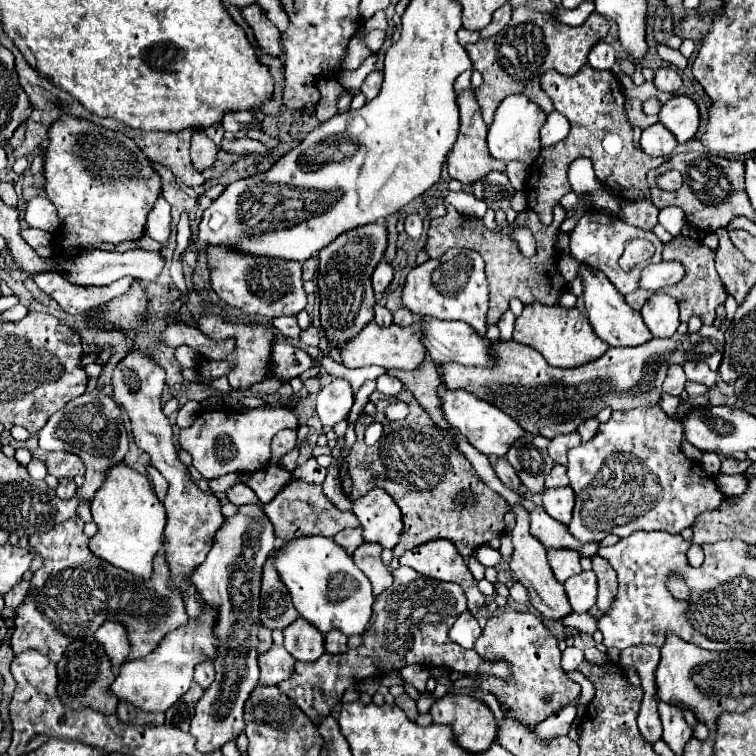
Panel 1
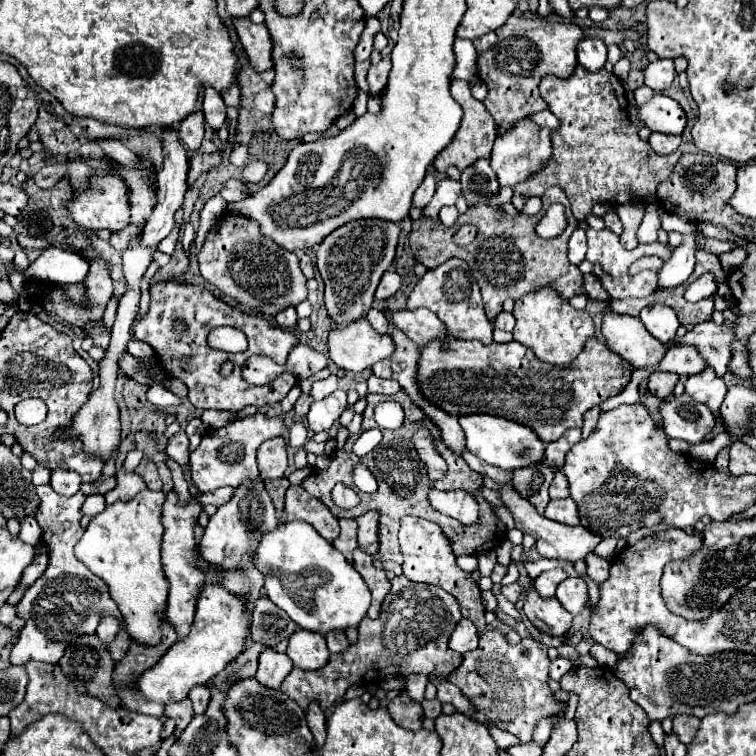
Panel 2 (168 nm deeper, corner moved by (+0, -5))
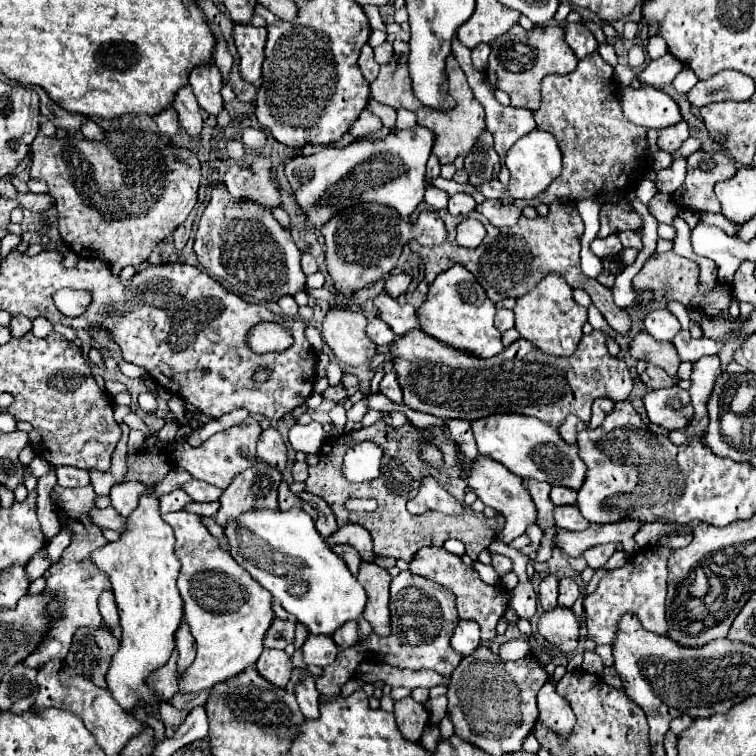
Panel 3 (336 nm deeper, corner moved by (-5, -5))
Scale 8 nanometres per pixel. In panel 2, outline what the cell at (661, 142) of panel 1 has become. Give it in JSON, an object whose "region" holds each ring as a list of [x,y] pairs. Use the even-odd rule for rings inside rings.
{"region":[[[651,133],[649,137],[649,145],[661,153],[661,155],[669,155],[673,153],[681,143],[681,135],[665,135],[665,133]]]}

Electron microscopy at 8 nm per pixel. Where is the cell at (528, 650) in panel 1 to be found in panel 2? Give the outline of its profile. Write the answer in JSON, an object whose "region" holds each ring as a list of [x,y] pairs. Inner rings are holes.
{"region":[[[485,631],[479,639],[479,647],[465,653],[463,663],[447,679],[473,703],[473,721],[499,727],[525,743],[531,741],[539,719],[553,715],[553,711],[565,709],[563,703],[553,699],[553,691],[547,687],[547,671],[549,657],[543,643],[533,637],[525,637],[517,645],[509,645],[501,631]]]}

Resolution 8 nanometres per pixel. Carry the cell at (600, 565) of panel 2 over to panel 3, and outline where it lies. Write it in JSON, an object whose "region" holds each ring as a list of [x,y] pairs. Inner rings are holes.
{"region":[[[606,543],[606,545],[596,545],[596,547],[588,549],[584,553],[584,557],[586,557],[586,561],[588,561],[588,565],[592,569],[600,569],[600,567],[604,567],[608,563],[608,559],[610,559],[610,555],[614,551],[616,551],[616,545],[614,543]]]}

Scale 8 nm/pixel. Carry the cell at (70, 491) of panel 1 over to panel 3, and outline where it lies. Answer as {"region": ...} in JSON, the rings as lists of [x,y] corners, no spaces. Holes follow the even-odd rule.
{"region":[[[56,467],[56,479],[60,487],[86,487],[90,483],[88,471],[78,467]]]}

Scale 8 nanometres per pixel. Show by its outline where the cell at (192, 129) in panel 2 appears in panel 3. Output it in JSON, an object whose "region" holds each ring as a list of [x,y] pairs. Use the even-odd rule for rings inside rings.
{"region":[[[182,87],[176,95],[176,101],[174,101],[174,109],[178,111],[178,119],[180,119],[180,125],[186,129],[186,133],[190,137],[200,137],[200,131],[204,127],[204,119],[200,115],[200,107],[194,99],[194,93],[190,91],[190,87]]]}

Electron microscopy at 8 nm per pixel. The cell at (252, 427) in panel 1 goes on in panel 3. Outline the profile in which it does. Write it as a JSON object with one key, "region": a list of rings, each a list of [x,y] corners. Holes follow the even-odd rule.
{"region":[[[248,417],[242,425],[236,425],[222,433],[216,433],[198,447],[192,447],[190,443],[174,441],[168,447],[168,457],[174,465],[184,467],[194,479],[200,479],[200,481],[206,481],[220,489],[226,489],[232,483],[234,475],[238,475],[238,473],[254,467],[254,463],[258,463],[256,443],[258,443],[260,433],[262,433],[260,423],[254,417]]]}

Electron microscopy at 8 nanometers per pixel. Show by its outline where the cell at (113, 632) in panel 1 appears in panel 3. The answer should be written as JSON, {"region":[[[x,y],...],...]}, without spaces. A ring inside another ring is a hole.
{"region":[[[104,591],[98,599],[100,603],[100,613],[102,613],[102,619],[104,619],[104,625],[110,629],[110,627],[116,627],[120,623],[120,615],[118,615],[118,607],[116,607],[116,601],[114,601],[114,595],[112,591]]]}

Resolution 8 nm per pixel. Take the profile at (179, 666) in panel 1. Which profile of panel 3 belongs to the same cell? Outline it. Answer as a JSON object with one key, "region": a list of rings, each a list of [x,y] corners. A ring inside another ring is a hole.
{"region":[[[178,511],[164,515],[164,521],[174,529],[174,553],[182,563],[178,589],[184,599],[184,617],[196,625],[196,659],[178,677],[180,693],[198,693],[216,683],[222,683],[246,667],[254,665],[264,645],[264,633],[270,627],[274,613],[270,593],[262,589],[234,559],[220,549],[218,541],[208,533],[202,515]]]}

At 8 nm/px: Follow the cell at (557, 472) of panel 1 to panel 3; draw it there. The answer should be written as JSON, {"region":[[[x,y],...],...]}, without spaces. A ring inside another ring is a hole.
{"region":[[[552,487],[550,499],[554,505],[572,505],[576,503],[576,491],[570,491],[568,487]]]}

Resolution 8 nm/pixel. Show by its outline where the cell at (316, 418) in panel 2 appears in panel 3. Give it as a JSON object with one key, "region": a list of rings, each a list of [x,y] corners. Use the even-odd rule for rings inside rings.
{"region":[[[312,421],[310,425],[300,425],[296,423],[290,433],[288,439],[292,443],[292,447],[296,451],[304,451],[304,453],[318,453],[322,443],[324,443],[324,431],[322,425]]]}

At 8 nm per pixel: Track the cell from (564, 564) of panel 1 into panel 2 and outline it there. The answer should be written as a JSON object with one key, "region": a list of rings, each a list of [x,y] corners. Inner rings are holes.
{"region":[[[551,569],[551,571],[545,571],[541,573],[537,579],[535,579],[535,591],[539,593],[539,597],[543,599],[551,599],[555,595],[555,589],[557,585],[567,579],[567,573],[563,569]]]}

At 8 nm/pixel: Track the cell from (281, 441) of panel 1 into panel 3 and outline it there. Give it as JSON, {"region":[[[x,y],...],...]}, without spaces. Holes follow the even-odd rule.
{"region":[[[270,427],[266,431],[262,431],[260,439],[258,439],[258,459],[270,467],[274,467],[276,471],[284,471],[288,457],[286,457],[286,443],[282,441],[278,429]]]}

